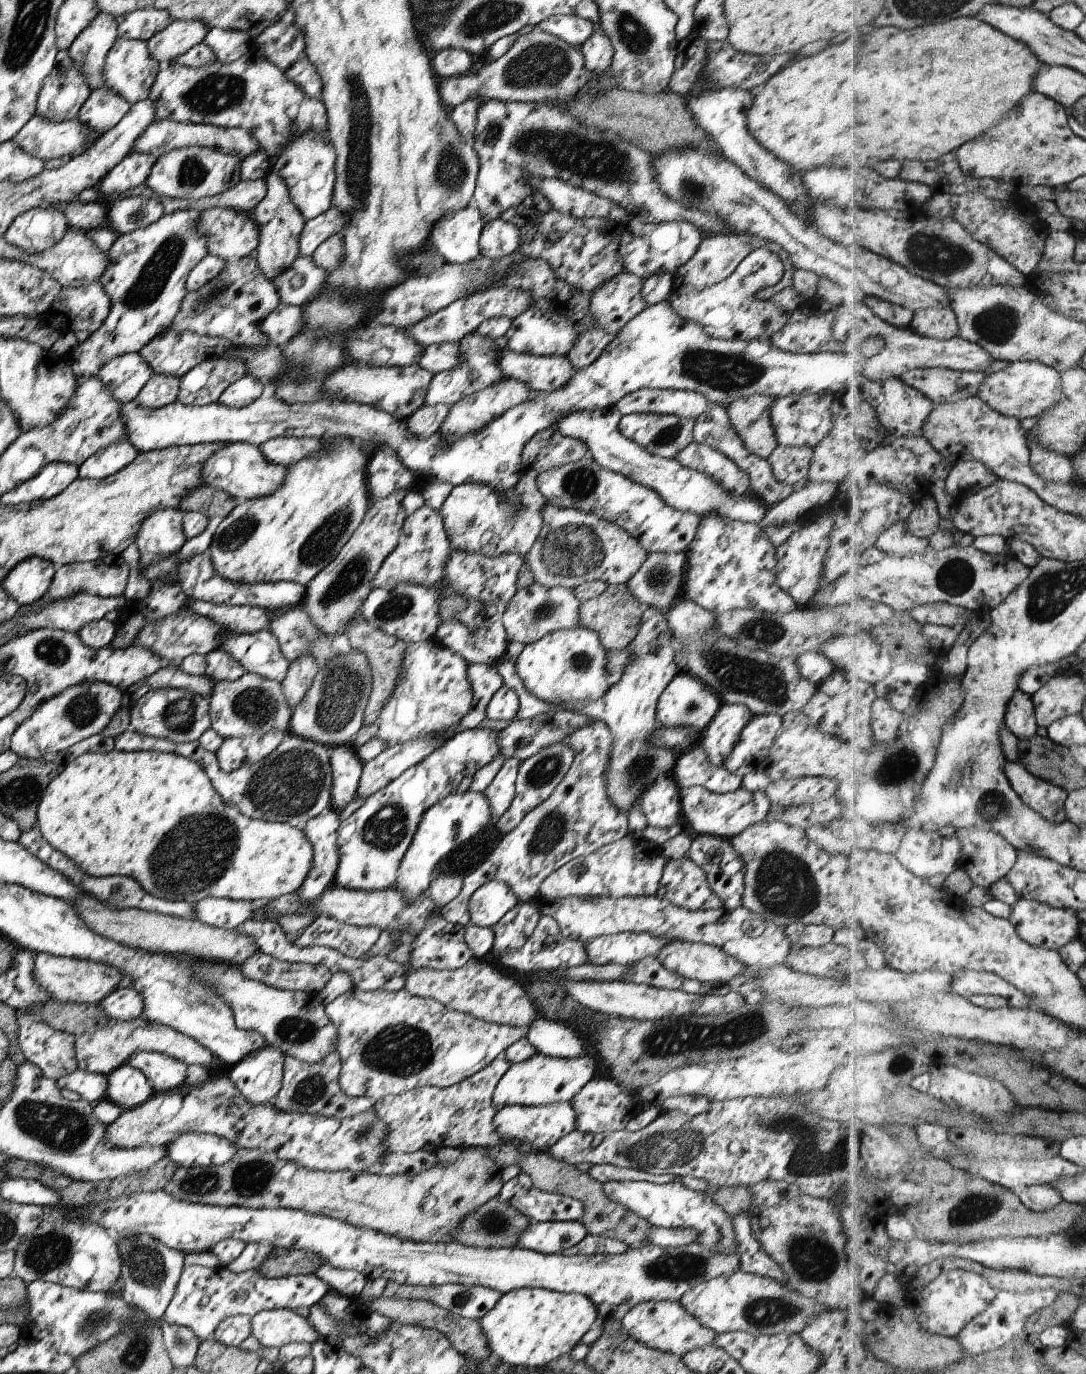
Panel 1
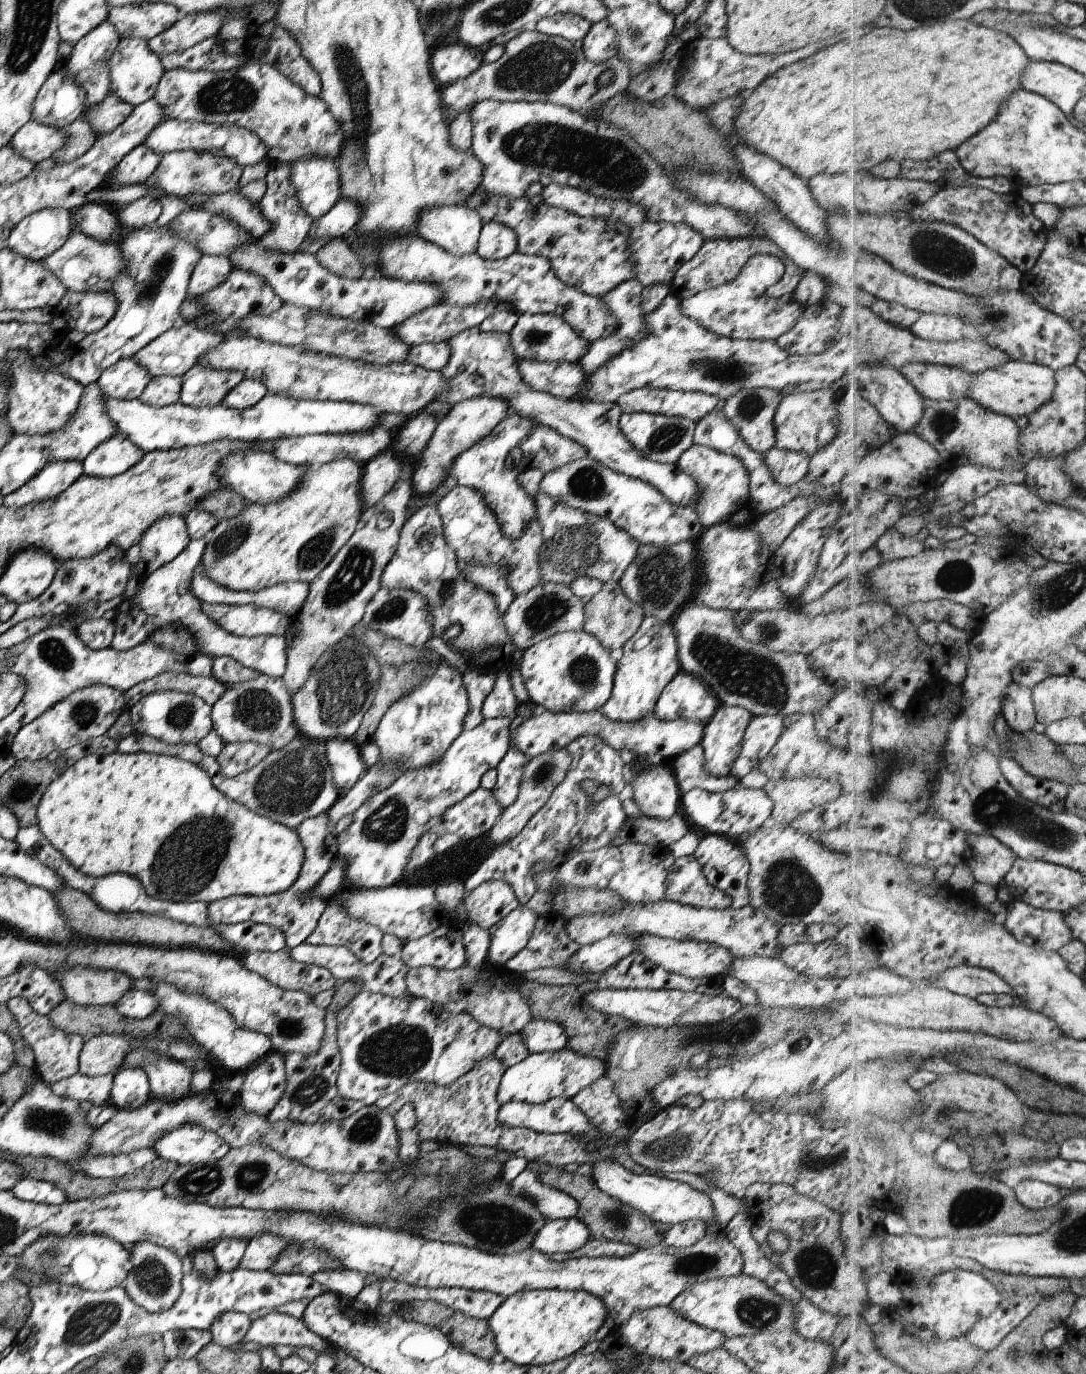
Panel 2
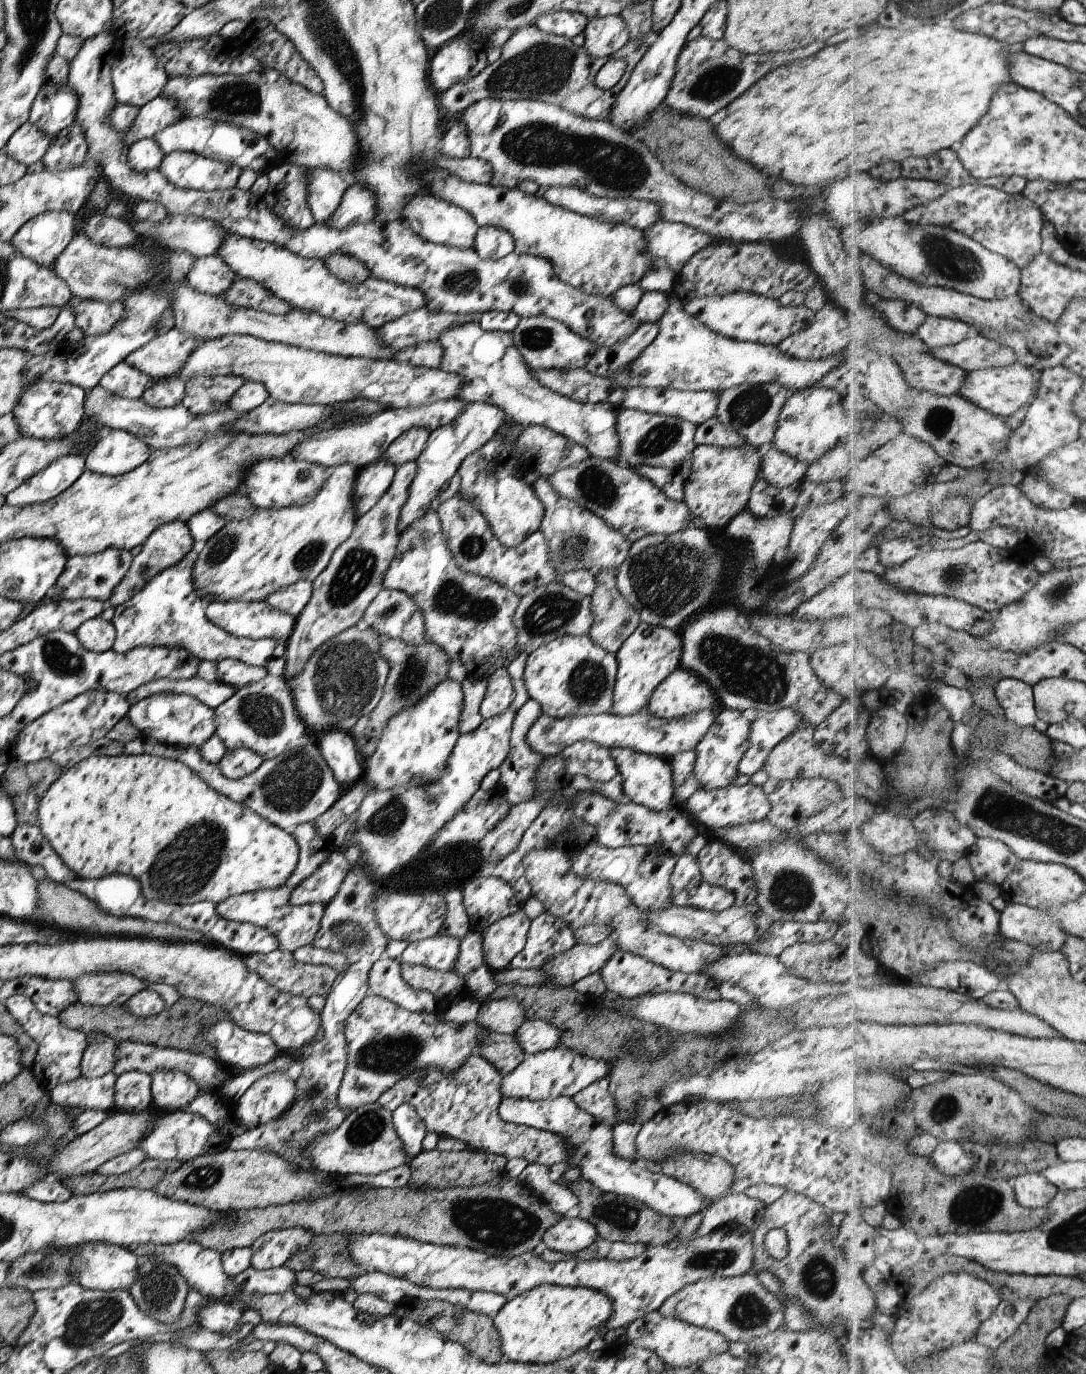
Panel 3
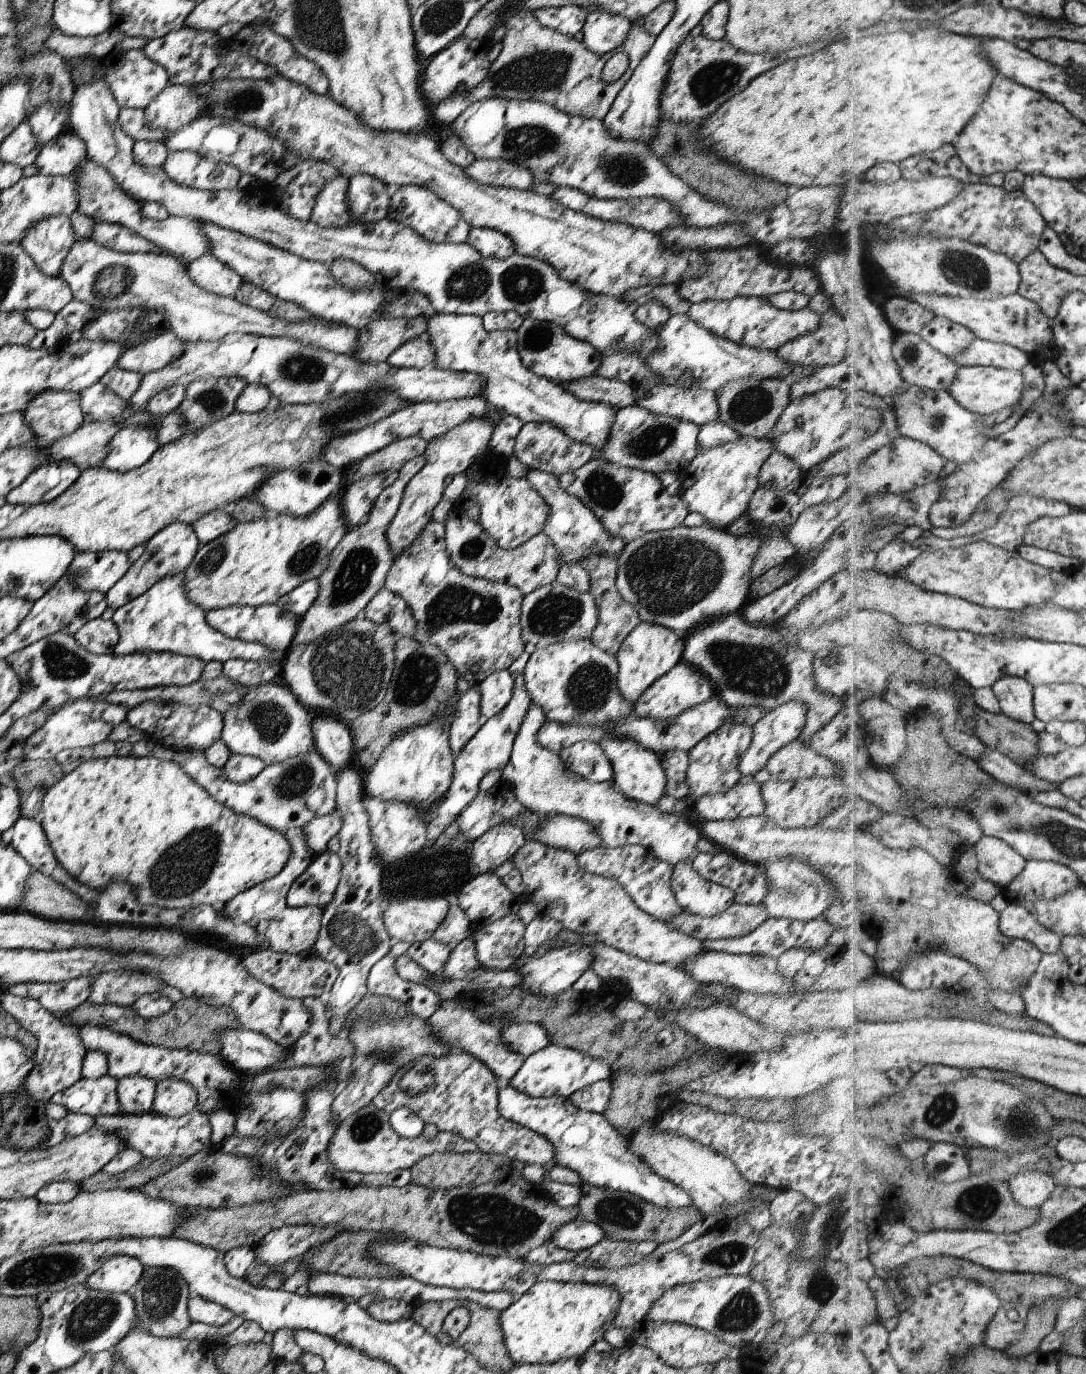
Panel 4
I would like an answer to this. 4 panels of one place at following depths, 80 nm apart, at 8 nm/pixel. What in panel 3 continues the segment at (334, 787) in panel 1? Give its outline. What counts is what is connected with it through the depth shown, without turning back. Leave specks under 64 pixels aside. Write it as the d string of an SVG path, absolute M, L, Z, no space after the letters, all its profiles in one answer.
M329 729L319 736L317 744L333 779L342 789L362 778L364 771L359 765L359 759L362 757L357 753L349 733Z

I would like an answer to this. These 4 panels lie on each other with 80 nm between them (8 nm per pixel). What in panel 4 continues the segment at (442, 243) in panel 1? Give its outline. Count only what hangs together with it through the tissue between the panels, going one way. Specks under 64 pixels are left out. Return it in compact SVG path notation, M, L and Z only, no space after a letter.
M401 185L393 188L386 214L387 218L412 228L425 240L432 243L461 244L466 242L466 236L471 228L461 215L450 204L441 200L434 192L424 186Z

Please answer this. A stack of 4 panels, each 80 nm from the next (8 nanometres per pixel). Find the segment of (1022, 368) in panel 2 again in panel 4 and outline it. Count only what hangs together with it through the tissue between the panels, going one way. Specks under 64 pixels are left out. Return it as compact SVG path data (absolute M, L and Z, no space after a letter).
M963 366L959 370L959 378L955 380L953 388L949 393L961 404L965 409L987 416L993 416L1011 408L1013 411L1015 406L1021 400L1023 394L1023 372L1016 369L1001 369L998 367L983 367L983 366Z

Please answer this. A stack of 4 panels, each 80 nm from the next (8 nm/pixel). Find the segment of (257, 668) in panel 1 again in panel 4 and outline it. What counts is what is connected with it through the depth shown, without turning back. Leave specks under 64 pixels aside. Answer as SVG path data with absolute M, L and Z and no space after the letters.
M182 572L172 577L165 577L155 583L136 599L130 600L113 611L110 618L118 632L117 644L113 655L127 656L133 653L175 653L186 657L195 657L204 662L227 659L244 661L277 661L282 662L283 653L270 651L261 643L248 643L239 639L230 639L214 631L207 623L205 612L195 607L185 598L181 584Z

